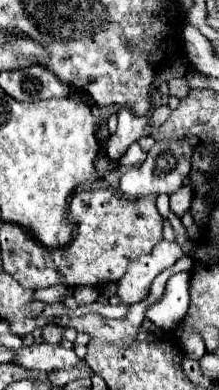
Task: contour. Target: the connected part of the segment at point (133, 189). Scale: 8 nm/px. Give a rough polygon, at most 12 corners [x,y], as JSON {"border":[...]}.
{"border":[[158,141],[130,167],[128,197],[172,195],[190,173],[192,145]]}

